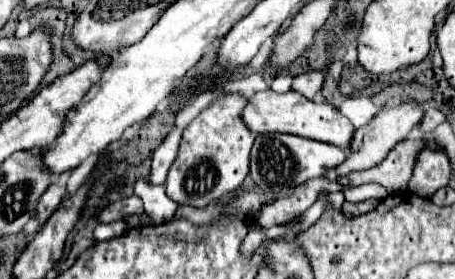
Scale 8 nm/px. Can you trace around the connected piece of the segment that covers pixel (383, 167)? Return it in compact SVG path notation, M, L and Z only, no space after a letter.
M401 141L397 143L389 155L375 167L365 171L355 171L345 177L337 177L337 181L345 187L357 187L365 183L379 183L389 193L401 193L407 191L407 183L413 173L413 163L417 157L417 151L423 147L423 141Z

